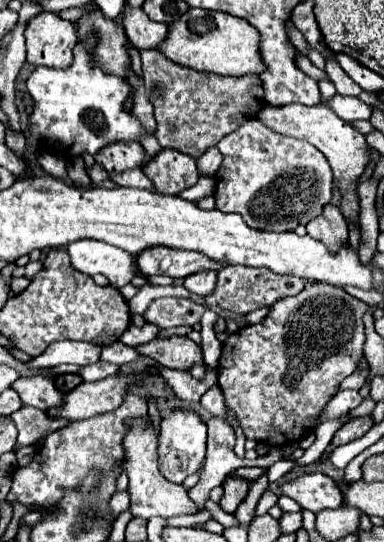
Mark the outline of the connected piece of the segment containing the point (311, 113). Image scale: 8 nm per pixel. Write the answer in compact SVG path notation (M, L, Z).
M264 104L262 110L256 114L256 118L264 126L268 126L270 130L274 130L278 134L310 142L312 146L316 146L326 156L326 160L330 162L332 172L334 172L334 182L338 182L340 190L342 190L340 210L342 210L346 220L354 218L358 222L358 208L360 206L358 206L358 194L356 194L356 180L364 172L364 168L368 164L368 144L366 144L364 134L354 130L348 122L338 118L324 104L318 104L318 106L302 106L302 104L266 106Z

